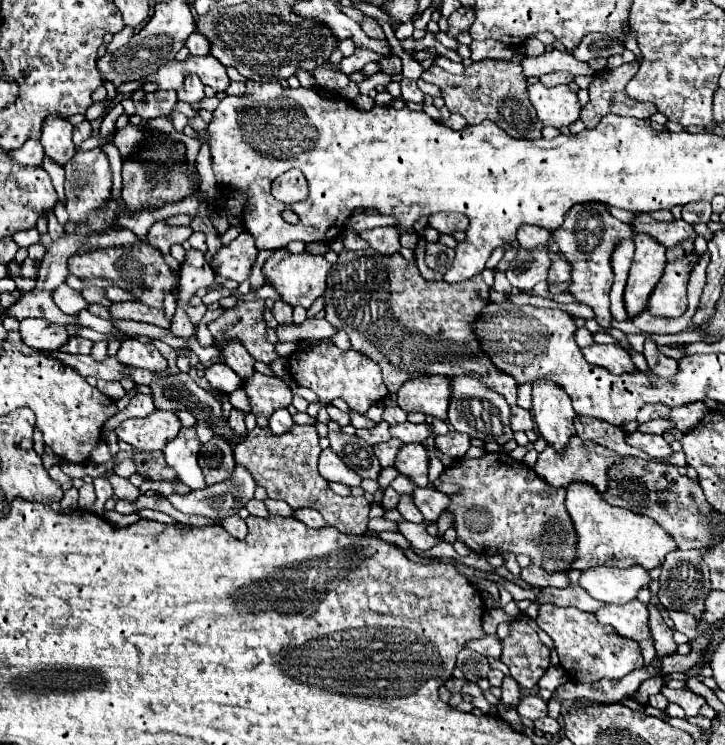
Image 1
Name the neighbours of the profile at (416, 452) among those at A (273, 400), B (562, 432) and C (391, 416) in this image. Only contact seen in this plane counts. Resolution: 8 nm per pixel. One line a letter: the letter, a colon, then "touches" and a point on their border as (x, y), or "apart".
A: apart
B: apart
C: apart

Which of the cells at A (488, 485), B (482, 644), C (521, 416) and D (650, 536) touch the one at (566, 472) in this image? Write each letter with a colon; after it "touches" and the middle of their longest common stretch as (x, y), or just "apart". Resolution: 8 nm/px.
A: touches (545, 481)
B: apart
C: apart
D: touches (586, 485)

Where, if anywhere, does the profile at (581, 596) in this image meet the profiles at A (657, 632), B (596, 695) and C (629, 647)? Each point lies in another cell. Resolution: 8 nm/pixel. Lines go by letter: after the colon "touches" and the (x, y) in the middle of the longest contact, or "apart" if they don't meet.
A: apart
B: apart
C: touches (567, 606)

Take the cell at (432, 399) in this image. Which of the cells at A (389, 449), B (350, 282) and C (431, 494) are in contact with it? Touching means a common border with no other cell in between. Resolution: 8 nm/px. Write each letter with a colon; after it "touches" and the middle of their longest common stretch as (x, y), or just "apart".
A: apart
B: touches (421, 374)
C: apart

